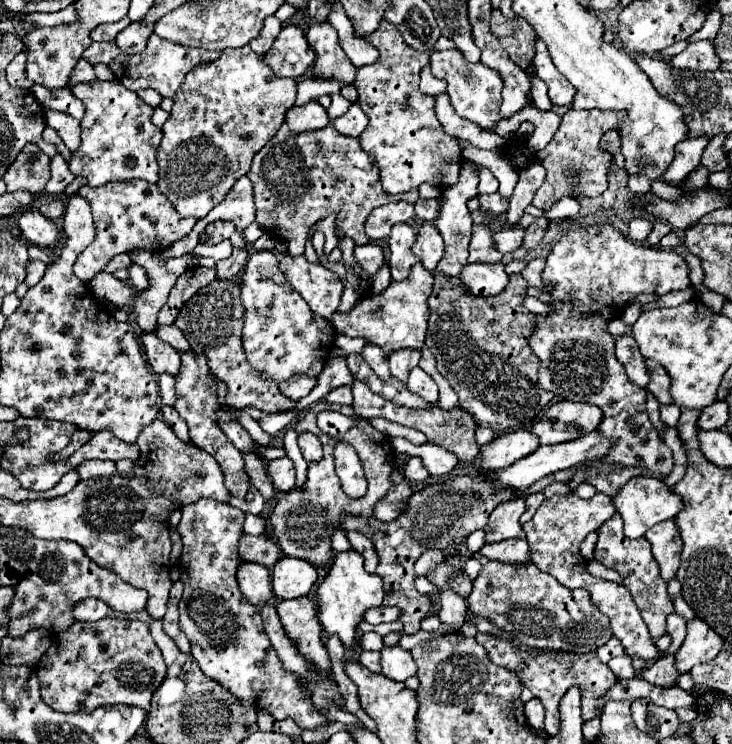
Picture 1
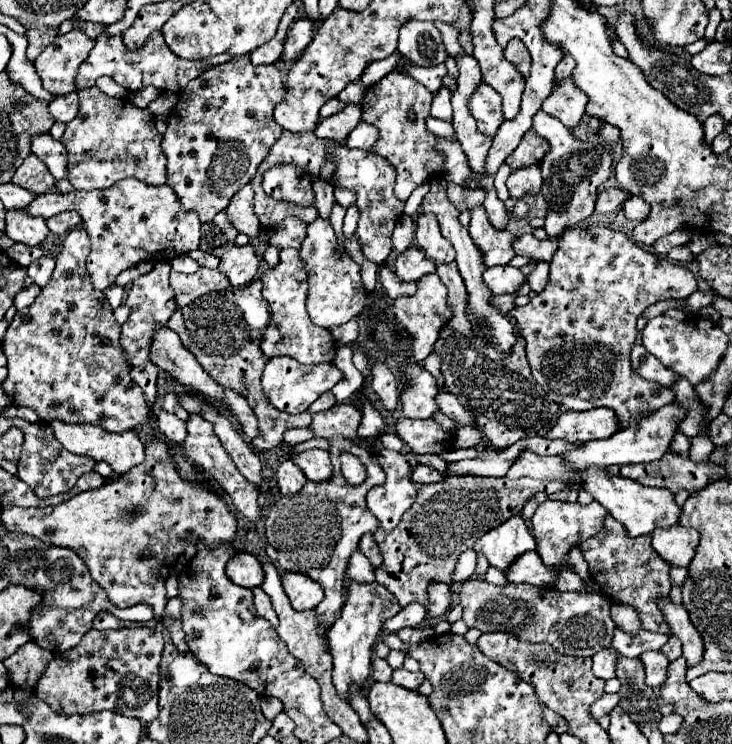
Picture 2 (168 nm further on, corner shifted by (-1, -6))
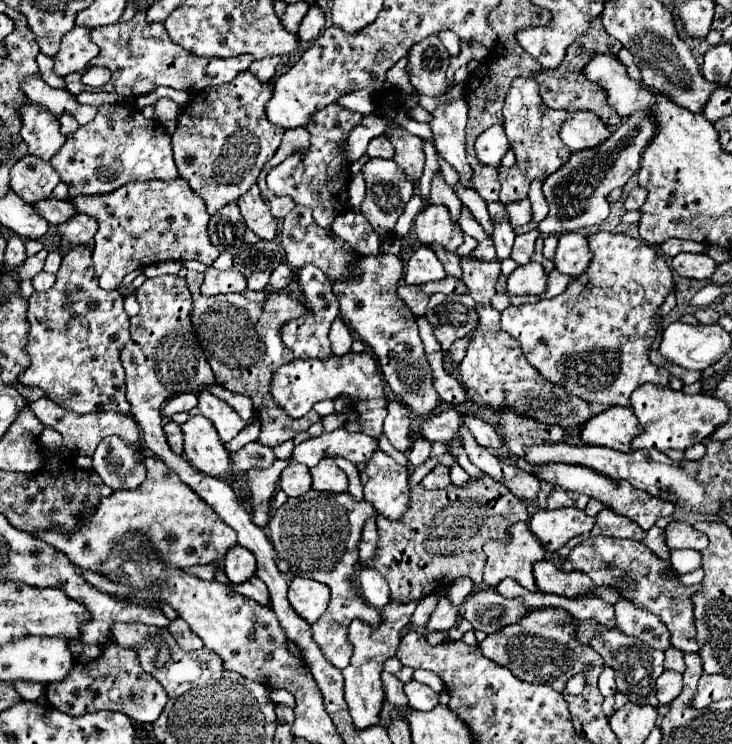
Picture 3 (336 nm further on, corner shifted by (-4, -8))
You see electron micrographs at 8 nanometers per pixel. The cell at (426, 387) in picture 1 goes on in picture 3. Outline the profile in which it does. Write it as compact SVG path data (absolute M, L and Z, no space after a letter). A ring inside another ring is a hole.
M460 412L460 416L462 416L466 428L468 428L470 434L476 438L478 444L488 446L488 448L492 448L492 450L498 450L498 448L502 446L502 438L500 438L500 434L494 430L492 424L484 422L482 418L478 418L478 416L470 414L470 412Z

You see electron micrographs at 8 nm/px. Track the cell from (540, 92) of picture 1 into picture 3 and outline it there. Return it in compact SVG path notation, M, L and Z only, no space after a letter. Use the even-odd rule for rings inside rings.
M640 112L624 120L618 126L618 130L610 134L608 142L600 142L596 150L570 152L568 162L544 180L544 196L548 200L550 212L538 224L538 230L542 234L564 234L584 226L600 224L610 214L608 194L614 188L624 186L626 180L638 172L642 148L650 142L652 136L654 136L654 122L648 114Z

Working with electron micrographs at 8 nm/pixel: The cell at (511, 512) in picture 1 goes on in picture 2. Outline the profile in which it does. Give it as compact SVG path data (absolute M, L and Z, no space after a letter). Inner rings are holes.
M513 516L513 520L507 520L507 522L499 524L497 528L489 530L473 546L473 550L477 554L483 554L491 566L495 566L503 572L521 554L535 550L535 548L537 548L535 538L531 536L531 532L521 516Z

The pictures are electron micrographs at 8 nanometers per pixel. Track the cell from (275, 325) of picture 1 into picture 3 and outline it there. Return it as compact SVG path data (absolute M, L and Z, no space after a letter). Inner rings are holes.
M308 264L308 266L300 266L296 270L296 280L298 286L302 290L302 306L304 306L304 314L296 320L288 320L282 326L282 342L286 348L290 348L294 352L296 358L320 358L326 360L332 354L330 348L330 340L328 340L328 330L332 320L338 316L338 302L332 294L332 282L326 278L326 274Z

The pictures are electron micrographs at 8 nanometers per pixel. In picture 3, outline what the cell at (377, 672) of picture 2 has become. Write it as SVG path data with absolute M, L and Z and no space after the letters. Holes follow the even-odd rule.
M382 672L382 682L384 682L384 694L388 702L398 708L404 708L408 704L408 698L404 696L404 690L402 690L404 684L394 674L388 674L388 672Z

